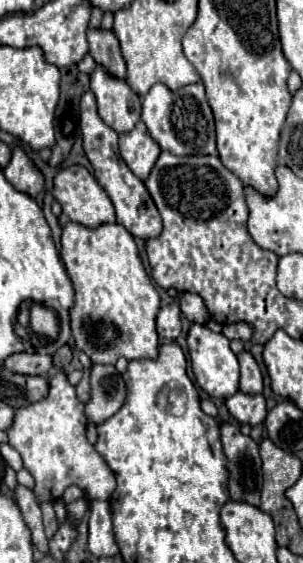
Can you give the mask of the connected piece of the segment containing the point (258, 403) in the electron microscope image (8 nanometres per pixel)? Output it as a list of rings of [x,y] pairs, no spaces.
[[[238,391],[226,399],[226,407],[238,423],[246,423],[250,427],[260,425],[266,417],[266,401],[262,395],[246,395]]]

